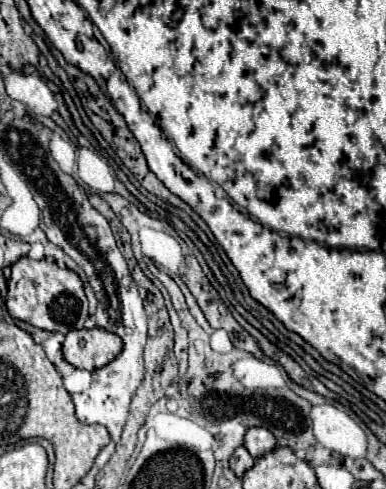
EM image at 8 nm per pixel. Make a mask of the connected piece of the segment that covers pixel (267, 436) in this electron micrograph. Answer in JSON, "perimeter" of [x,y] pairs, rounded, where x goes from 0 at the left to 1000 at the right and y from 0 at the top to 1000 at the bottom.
{"perimeter":[[[645,875],[635,888],[635,916],[655,937],[676,937],[712,916],[712,892],[687,875]]]}

